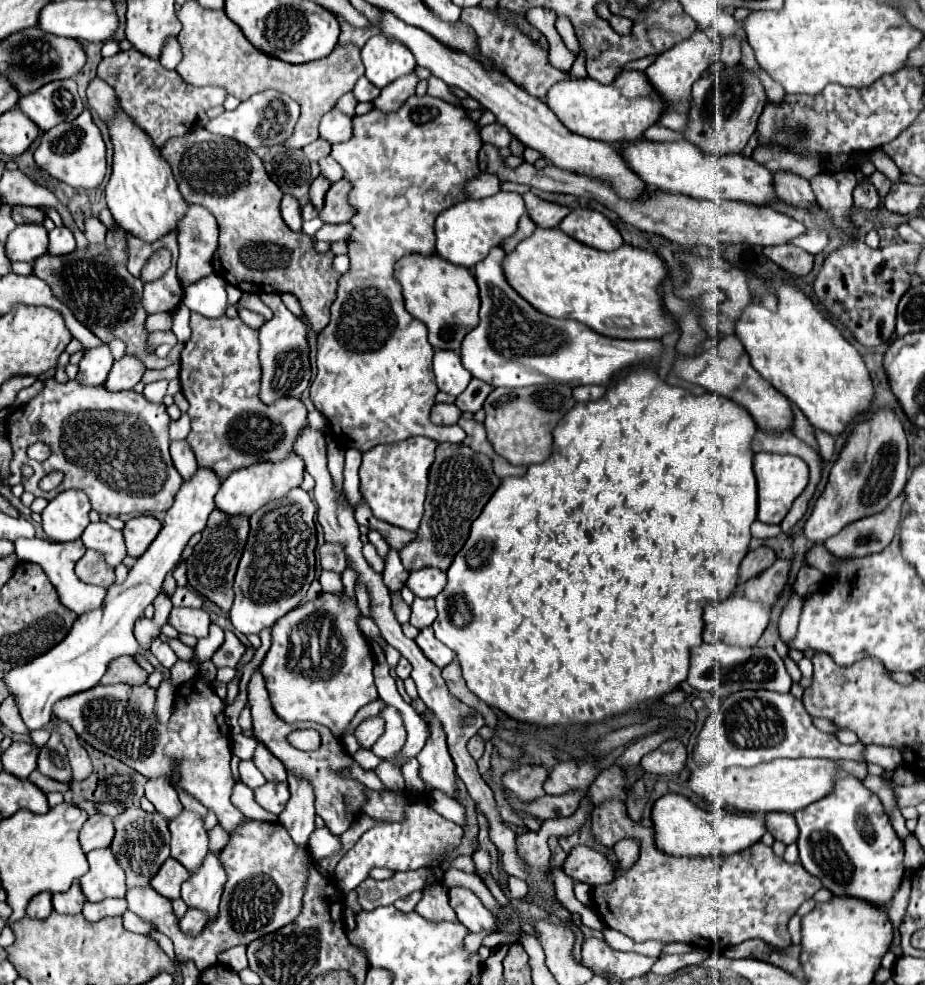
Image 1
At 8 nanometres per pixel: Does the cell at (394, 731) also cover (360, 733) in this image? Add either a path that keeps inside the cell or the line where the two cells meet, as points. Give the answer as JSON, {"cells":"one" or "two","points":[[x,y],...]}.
{"cells":"two","points":[[371,749],[373,747],[373,744],[375,744],[375,742],[377,742],[377,740],[383,735],[385,729],[385,721],[379,715]]}

